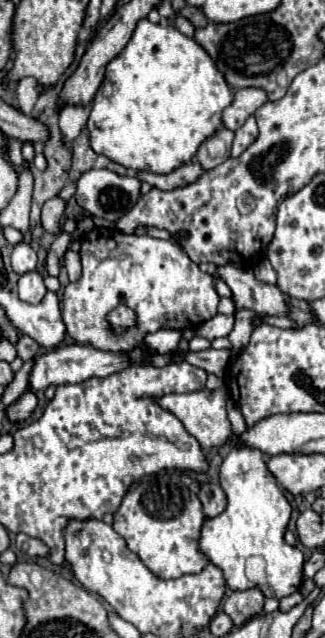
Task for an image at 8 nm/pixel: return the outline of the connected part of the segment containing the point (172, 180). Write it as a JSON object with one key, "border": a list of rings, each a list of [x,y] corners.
{"border":[[[195,159],[191,163],[185,163],[181,165],[179,169],[175,169],[173,173],[169,175],[155,175],[155,173],[137,173],[137,177],[141,181],[147,181],[149,185],[157,187],[157,189],[165,189],[165,191],[171,191],[171,189],[179,189],[179,187],[185,187],[189,183],[195,183],[201,175],[205,173],[205,169],[201,167],[201,163]]]}

